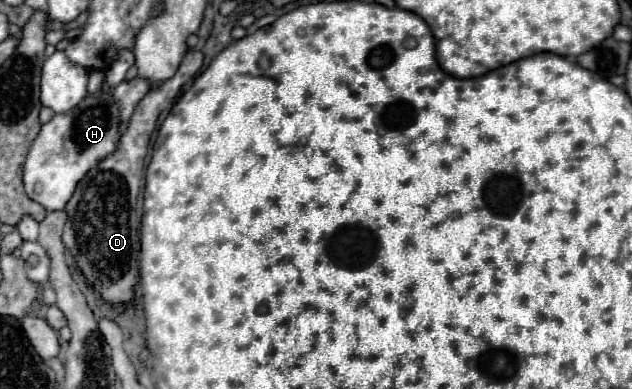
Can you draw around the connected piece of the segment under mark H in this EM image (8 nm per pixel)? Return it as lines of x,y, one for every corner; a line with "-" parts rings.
102,88
94,96
88,94
86,100
74,108
74,112
66,116
54,116
40,128
40,134
32,142
24,164
26,196
42,204
48,212
64,210
78,180
82,180
82,176
94,168
94,164
114,152
118,140
118,106
112,100
112,90

